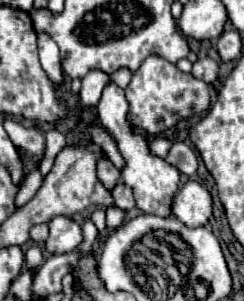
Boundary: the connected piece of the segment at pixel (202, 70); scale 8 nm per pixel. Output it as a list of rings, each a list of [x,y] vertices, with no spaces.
[[[200,58],[194,62],[194,68],[192,68],[192,74],[198,78],[198,80],[204,80],[204,82],[214,82],[216,76],[218,76],[218,64],[212,60],[212,58]]]

